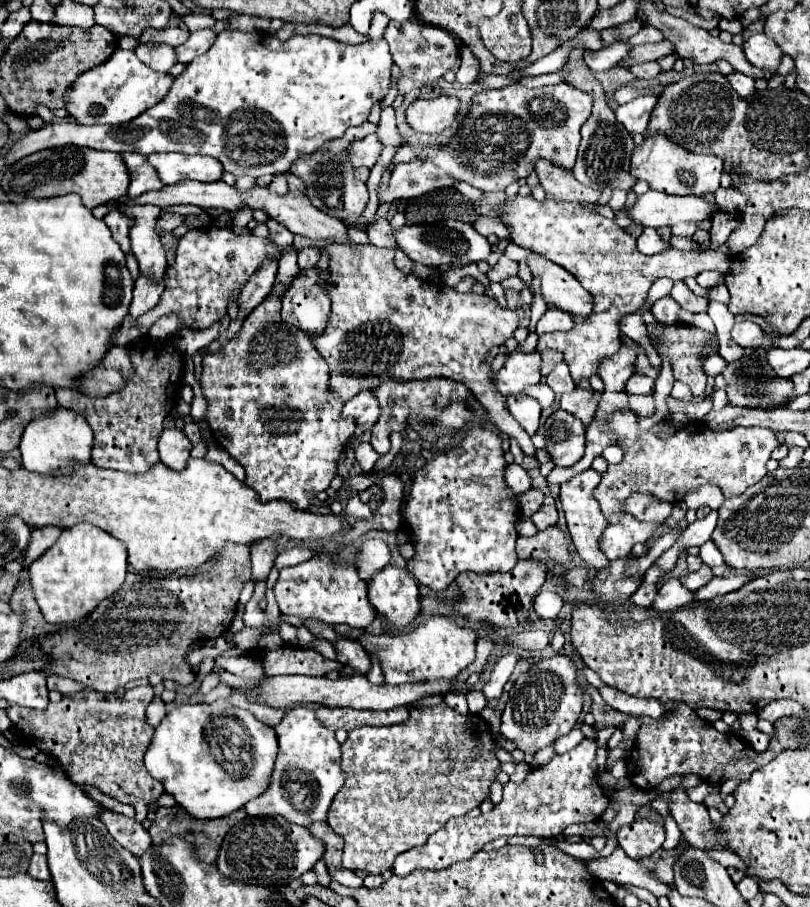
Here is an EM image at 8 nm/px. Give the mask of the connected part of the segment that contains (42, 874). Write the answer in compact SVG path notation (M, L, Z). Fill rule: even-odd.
M33 855L31 865L29 865L29 875L41 881L49 881L49 867L47 867L47 857L45 855Z

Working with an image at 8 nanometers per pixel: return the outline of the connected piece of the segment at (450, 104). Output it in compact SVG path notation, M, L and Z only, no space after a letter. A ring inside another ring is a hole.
M435 97L435 99L417 99L407 111L407 125L419 133L441 133L447 129L459 111L459 101L455 97Z

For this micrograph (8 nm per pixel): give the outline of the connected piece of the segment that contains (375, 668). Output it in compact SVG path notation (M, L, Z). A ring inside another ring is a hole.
M369 653L369 656L371 658L372 667L367 677L369 677L369 681L371 681L373 685L381 685L384 682L384 675L381 666L379 665L378 661L375 659L374 655L371 655L371 653Z

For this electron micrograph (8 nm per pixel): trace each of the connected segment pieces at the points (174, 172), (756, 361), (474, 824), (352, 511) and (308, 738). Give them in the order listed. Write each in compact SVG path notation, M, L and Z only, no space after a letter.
M153 153L147 157L149 165L157 171L165 185L179 183L183 179L193 181L219 181L223 167L217 159L205 155L183 155L183 153Z
M745 349L745 357L741 361L733 361L723 371L727 381L727 397L735 407L761 407L761 409L777 409L779 403L789 397L793 399L793 383L791 379L767 377L767 361L763 349Z
M583 739L575 749L567 751L565 755L555 755L547 765L533 769L523 783L509 781L503 787L503 801L489 815L479 815L475 819L449 819L445 827L433 833L425 845L401 853L395 859L391 871L405 877L413 869L445 869L453 863L469 859L473 853L481 851L485 843L497 837L533 835L541 839L551 839L561 835L563 829L571 823L591 823L601 819L601 813L607 809L609 799L597 783L595 771L591 769L595 751L595 741Z
M357 493L347 501L345 513L351 515L351 517L355 517L355 519L367 519L367 517L371 515L371 513L365 513L365 507L363 507L363 503L359 501L359 495L357 495Z
M318 703L298 705L289 709L283 721L275 727L279 737L279 755L275 761L271 785L261 797L245 805L249 815L279 815L285 821L301 827L327 821L329 805L343 787L345 773L341 771L341 745L337 743L335 733L315 719L316 711L322 707Z

